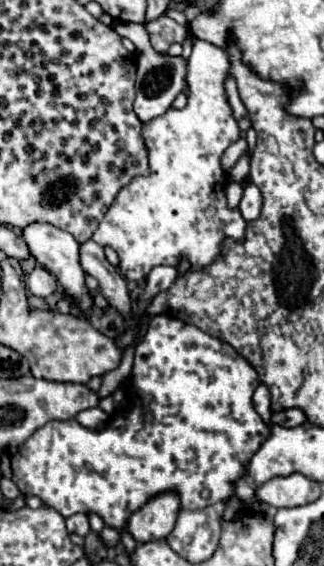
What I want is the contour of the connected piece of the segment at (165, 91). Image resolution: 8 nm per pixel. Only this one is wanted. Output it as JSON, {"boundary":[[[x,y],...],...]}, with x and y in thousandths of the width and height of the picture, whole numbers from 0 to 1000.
{"boundary":[[[355,41],[349,51],[417,76],[417,83],[435,90],[423,101],[423,171],[417,171],[417,200],[448,217],[491,203],[503,203],[515,193],[528,193],[540,171],[571,157],[571,133],[577,133],[577,108],[565,101],[534,97],[497,97],[491,90],[472,90],[460,76],[460,58],[448,55],[448,44],[423,41]]]}

